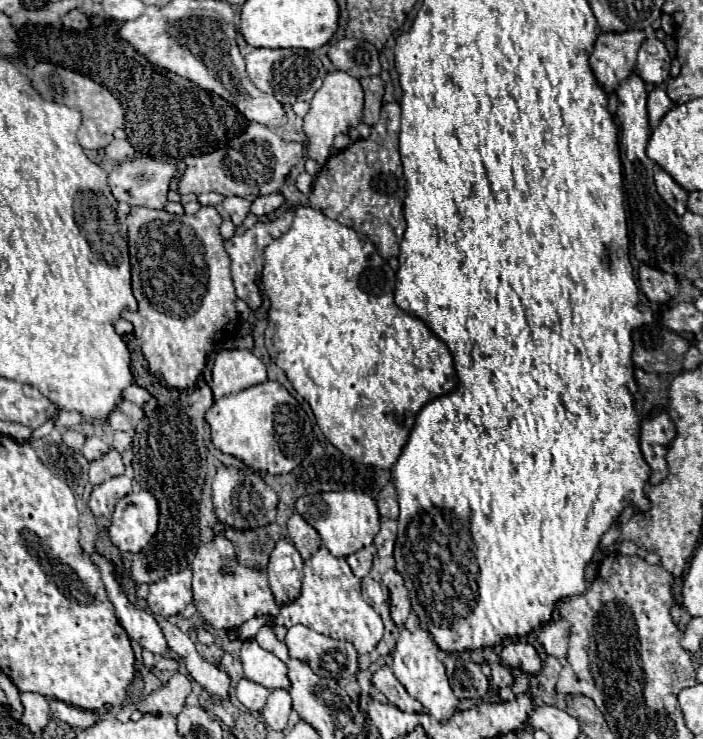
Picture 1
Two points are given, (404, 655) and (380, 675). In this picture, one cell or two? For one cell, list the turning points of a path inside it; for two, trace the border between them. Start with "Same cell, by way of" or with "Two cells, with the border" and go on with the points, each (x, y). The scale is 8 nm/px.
Two cells, with the border (392, 667), (393, 674), (397, 677), (397, 680), (403, 684), (405, 690), (415, 700), (418, 700), (426, 708), (426, 713)

